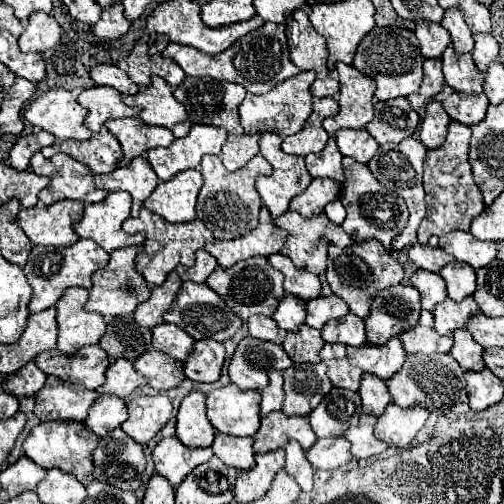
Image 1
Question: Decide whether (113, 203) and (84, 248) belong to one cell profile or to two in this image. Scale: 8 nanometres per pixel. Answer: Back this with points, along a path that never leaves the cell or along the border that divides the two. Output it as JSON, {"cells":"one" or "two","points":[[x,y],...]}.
{"cells":"two","points":[[80,238],[92,239],[99,247],[102,247],[109,253]]}

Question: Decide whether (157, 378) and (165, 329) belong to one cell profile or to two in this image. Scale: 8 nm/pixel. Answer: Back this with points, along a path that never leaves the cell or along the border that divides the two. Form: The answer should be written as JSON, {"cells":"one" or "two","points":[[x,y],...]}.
{"cells":"two","points":[[152,348],[155,348],[157,351],[160,351],[161,353],[164,353],[165,355],[172,357],[173,359],[178,359],[179,361],[183,362]]}

